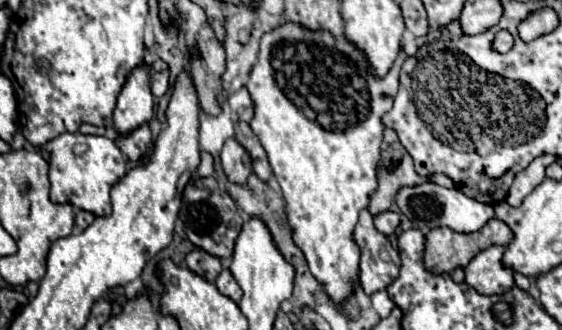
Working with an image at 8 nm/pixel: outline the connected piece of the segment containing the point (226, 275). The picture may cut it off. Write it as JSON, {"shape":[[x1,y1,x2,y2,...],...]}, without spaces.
{"shape":[[223,269,221,273,219,273,219,277,217,277,217,289,223,293,223,295,227,295,227,297,231,297,235,303,241,299,241,287,237,285,237,281,233,279,233,275,231,275,231,271,227,271,227,269]]}

